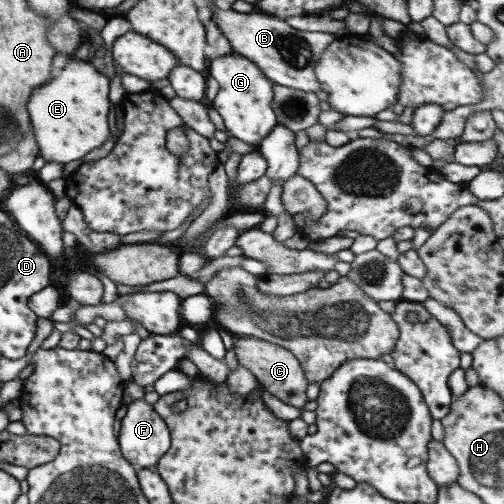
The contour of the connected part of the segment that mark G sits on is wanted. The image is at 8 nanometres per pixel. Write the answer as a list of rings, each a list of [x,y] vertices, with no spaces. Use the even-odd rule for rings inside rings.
[[[238,53],[213,59],[210,62],[210,76],[220,84],[220,91],[209,106],[224,119],[229,134],[251,145],[260,144],[277,125],[276,114],[271,106],[273,83],[256,64]]]

